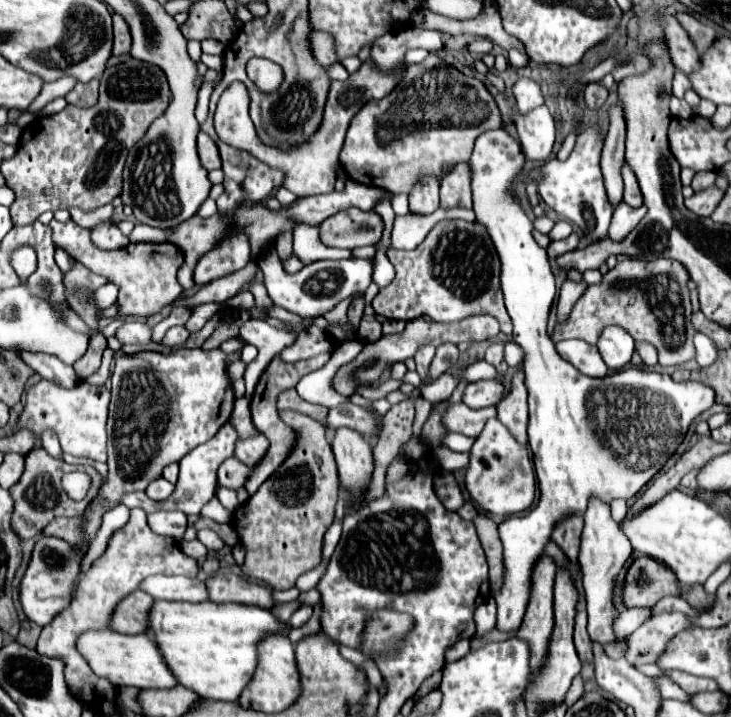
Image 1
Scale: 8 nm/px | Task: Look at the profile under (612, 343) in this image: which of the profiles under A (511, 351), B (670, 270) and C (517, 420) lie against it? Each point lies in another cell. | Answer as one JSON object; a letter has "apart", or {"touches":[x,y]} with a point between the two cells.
{"A":"apart","B":{"touches":[618,326]},"C":"apart"}

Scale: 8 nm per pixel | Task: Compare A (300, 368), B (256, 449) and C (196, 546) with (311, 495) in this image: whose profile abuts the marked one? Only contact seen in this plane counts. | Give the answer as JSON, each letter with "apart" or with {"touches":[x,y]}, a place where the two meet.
{"A":{"touches":[286,457]},"B":"apart","C":"apart"}

